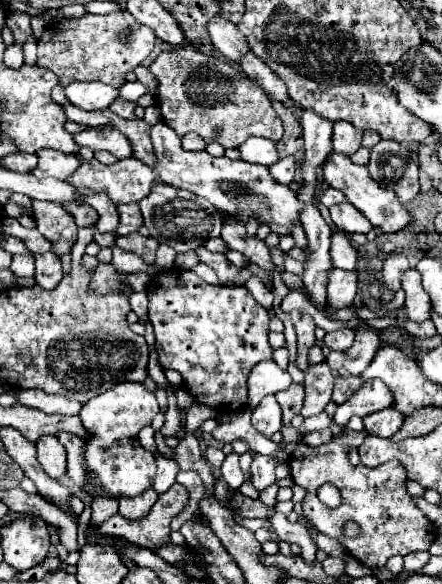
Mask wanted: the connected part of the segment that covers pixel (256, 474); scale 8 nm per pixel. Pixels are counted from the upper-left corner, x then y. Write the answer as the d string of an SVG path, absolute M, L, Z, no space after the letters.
M255 455L255 461L251 463L251 483L253 487L261 493L265 491L269 485L273 485L275 479L275 459L273 457L265 457L265 455Z

